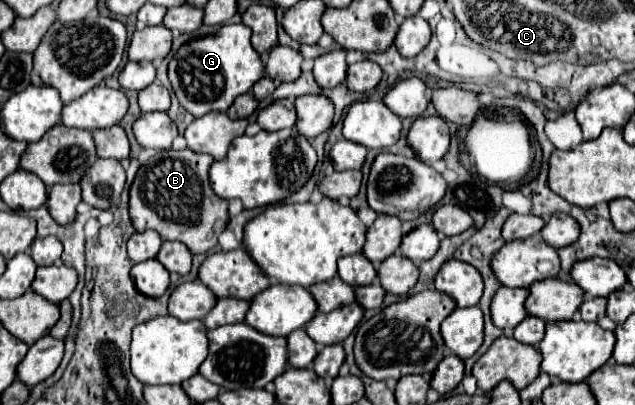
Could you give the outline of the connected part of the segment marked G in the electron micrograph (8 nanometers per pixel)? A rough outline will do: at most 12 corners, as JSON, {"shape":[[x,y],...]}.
{"shape":[[246,24],[184,44],[168,64],[196,118],[264,76]]}

